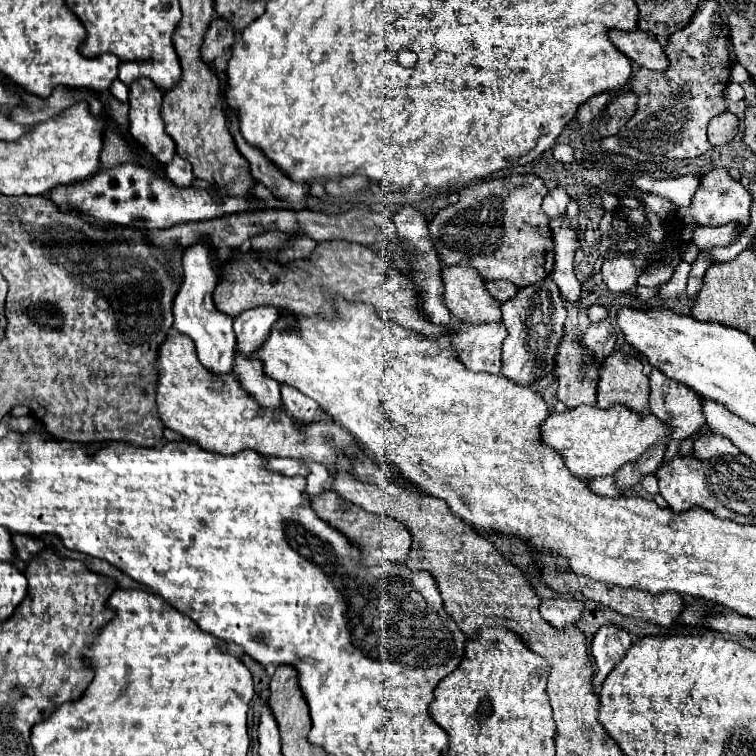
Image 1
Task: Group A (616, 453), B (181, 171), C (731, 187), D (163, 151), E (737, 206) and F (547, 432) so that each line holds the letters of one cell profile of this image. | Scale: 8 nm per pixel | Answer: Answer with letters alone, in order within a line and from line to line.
A F
B
C E
D

